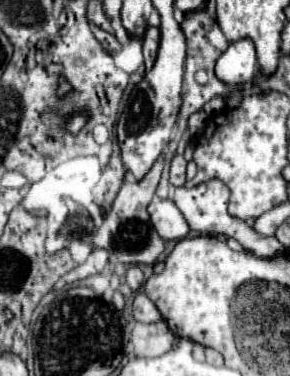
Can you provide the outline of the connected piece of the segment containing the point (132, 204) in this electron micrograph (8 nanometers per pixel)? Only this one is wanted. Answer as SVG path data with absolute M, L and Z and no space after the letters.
M160 154L156 164L146 172L146 176L142 180L126 180L112 204L112 210L108 212L104 224L100 226L100 230L96 234L82 234L82 242L100 246L100 248L108 248L114 254L116 262L122 262L126 266L156 264L164 252L164 240L152 228L146 206L150 204L150 200L154 196L162 168L164 168L164 154Z

